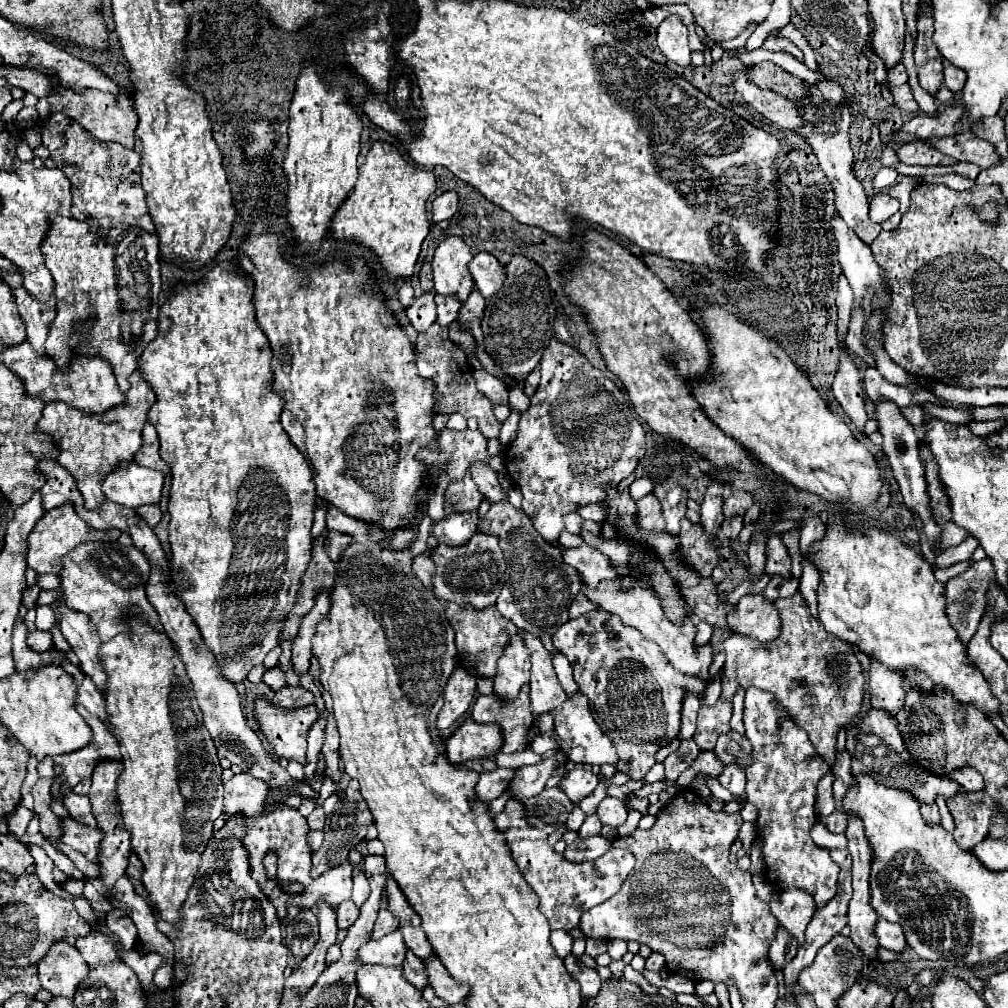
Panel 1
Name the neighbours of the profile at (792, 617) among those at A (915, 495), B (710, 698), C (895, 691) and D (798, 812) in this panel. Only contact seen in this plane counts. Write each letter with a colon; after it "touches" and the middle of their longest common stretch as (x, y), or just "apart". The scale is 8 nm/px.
A: apart
B: touches (720, 693)
C: touches (865, 683)
D: touches (792, 721)

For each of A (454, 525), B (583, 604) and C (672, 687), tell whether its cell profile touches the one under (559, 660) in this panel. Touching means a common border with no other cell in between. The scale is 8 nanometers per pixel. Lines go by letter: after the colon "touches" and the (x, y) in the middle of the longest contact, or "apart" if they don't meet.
A: apart
B: apart
C: touches (572, 669)

